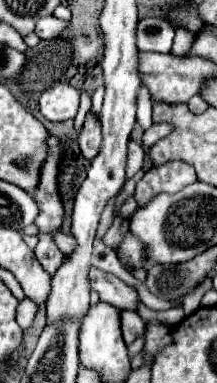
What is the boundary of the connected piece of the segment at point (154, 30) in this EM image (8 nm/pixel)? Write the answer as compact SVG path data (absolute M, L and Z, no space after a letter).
M143 18L137 24L137 48L147 52L171 52L175 28L163 18Z

